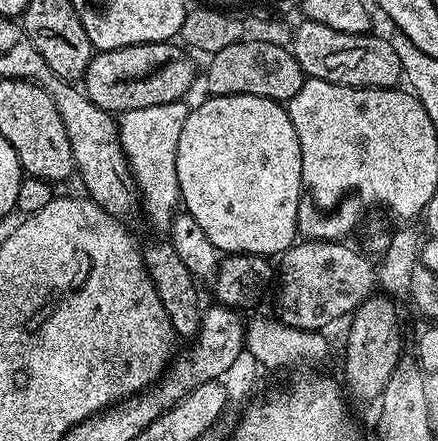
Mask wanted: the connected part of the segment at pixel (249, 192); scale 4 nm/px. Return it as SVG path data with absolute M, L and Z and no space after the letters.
M227 95L226 97L204 98L202 105L193 105L187 115L187 123L183 123L183 131L179 135L179 147L175 167L181 188L181 201L184 212L191 214L199 223L204 234L222 254L252 254L268 259L276 258L291 248L298 240L297 216L301 202L301 152L299 139L295 135L295 127L289 118L289 110L280 101L263 99L259 95Z

